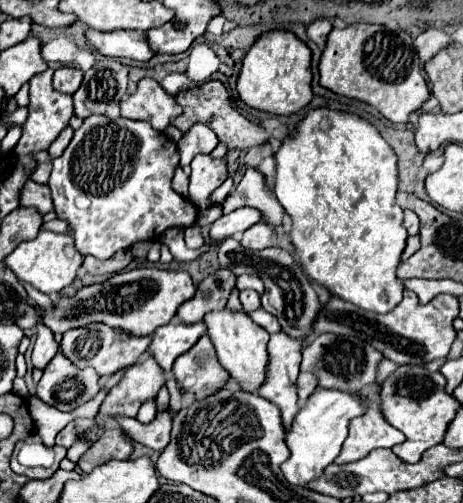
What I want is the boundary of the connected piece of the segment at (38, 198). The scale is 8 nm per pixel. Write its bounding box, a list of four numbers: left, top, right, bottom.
[19,180,53,214]

